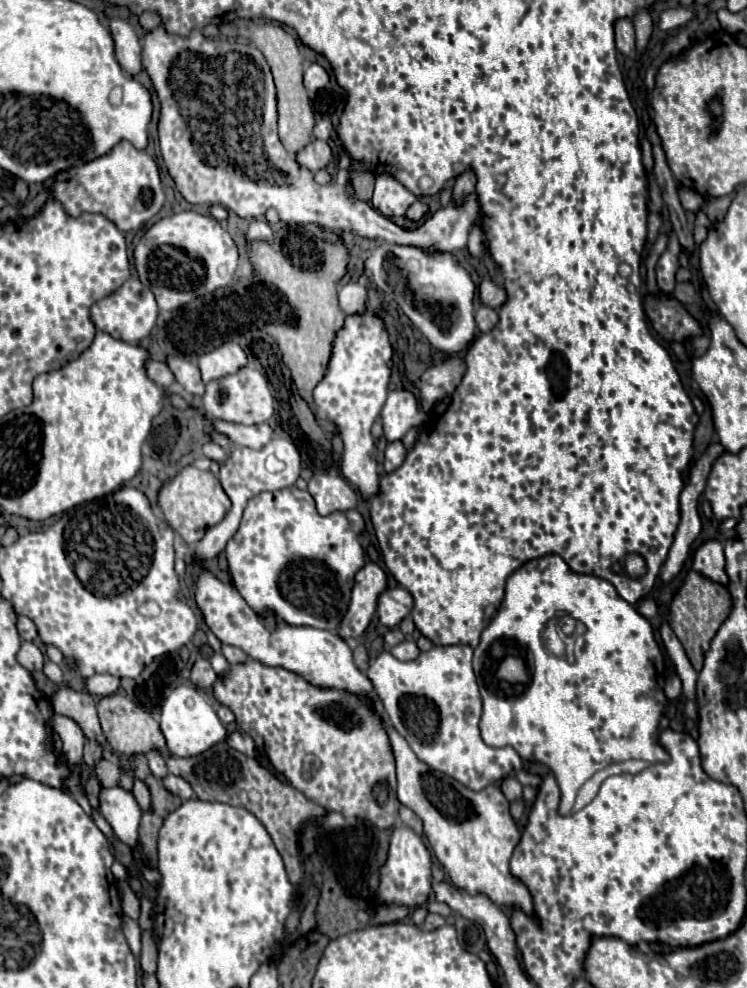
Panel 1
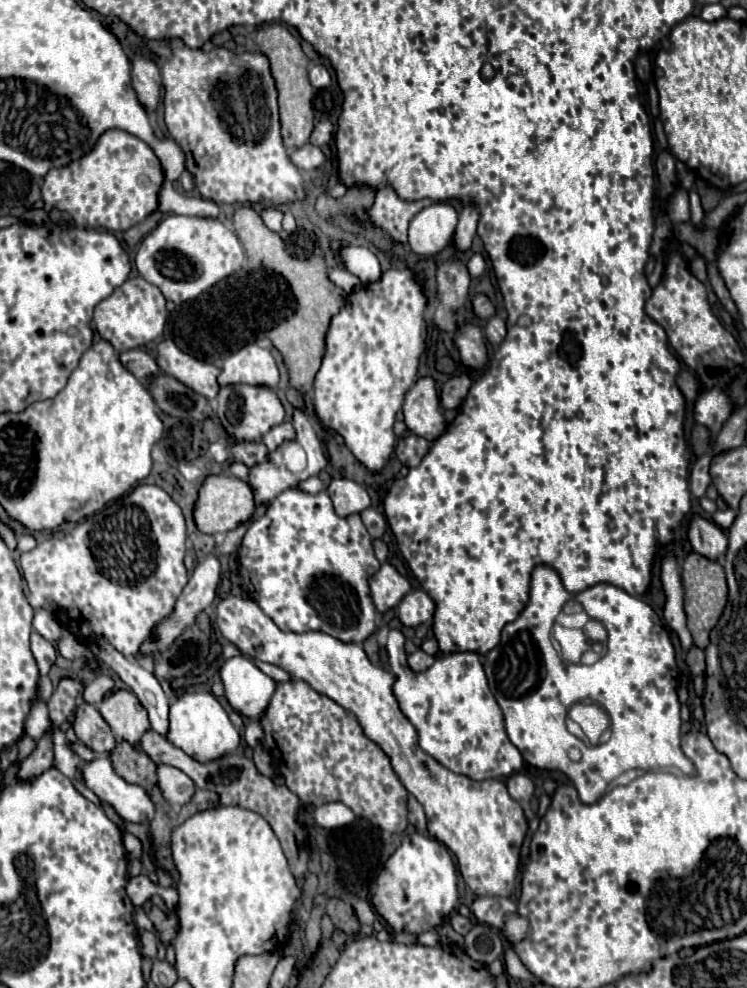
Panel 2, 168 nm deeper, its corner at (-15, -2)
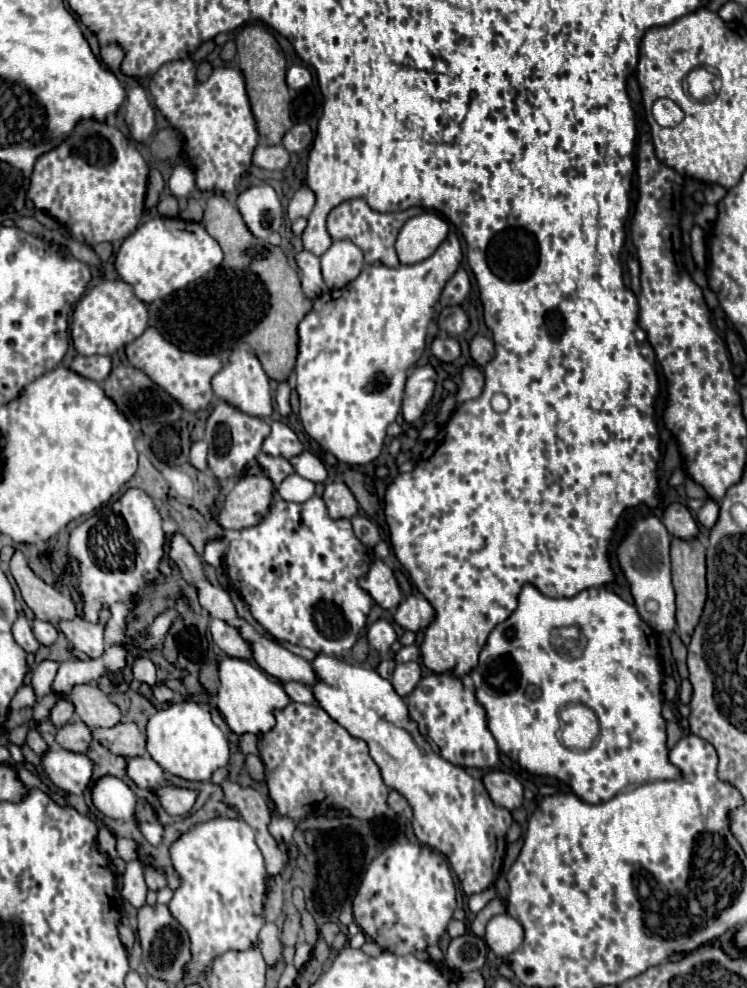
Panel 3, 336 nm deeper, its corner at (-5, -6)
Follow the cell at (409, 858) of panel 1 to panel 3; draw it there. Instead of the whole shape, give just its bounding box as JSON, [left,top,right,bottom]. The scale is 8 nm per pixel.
[353,842,455,956]

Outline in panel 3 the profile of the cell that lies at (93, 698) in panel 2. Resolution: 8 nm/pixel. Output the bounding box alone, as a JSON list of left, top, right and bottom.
[49,700,75,728]

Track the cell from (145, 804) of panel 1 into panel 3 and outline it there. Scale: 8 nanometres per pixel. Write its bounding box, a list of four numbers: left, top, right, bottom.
[55,720,93,754]

